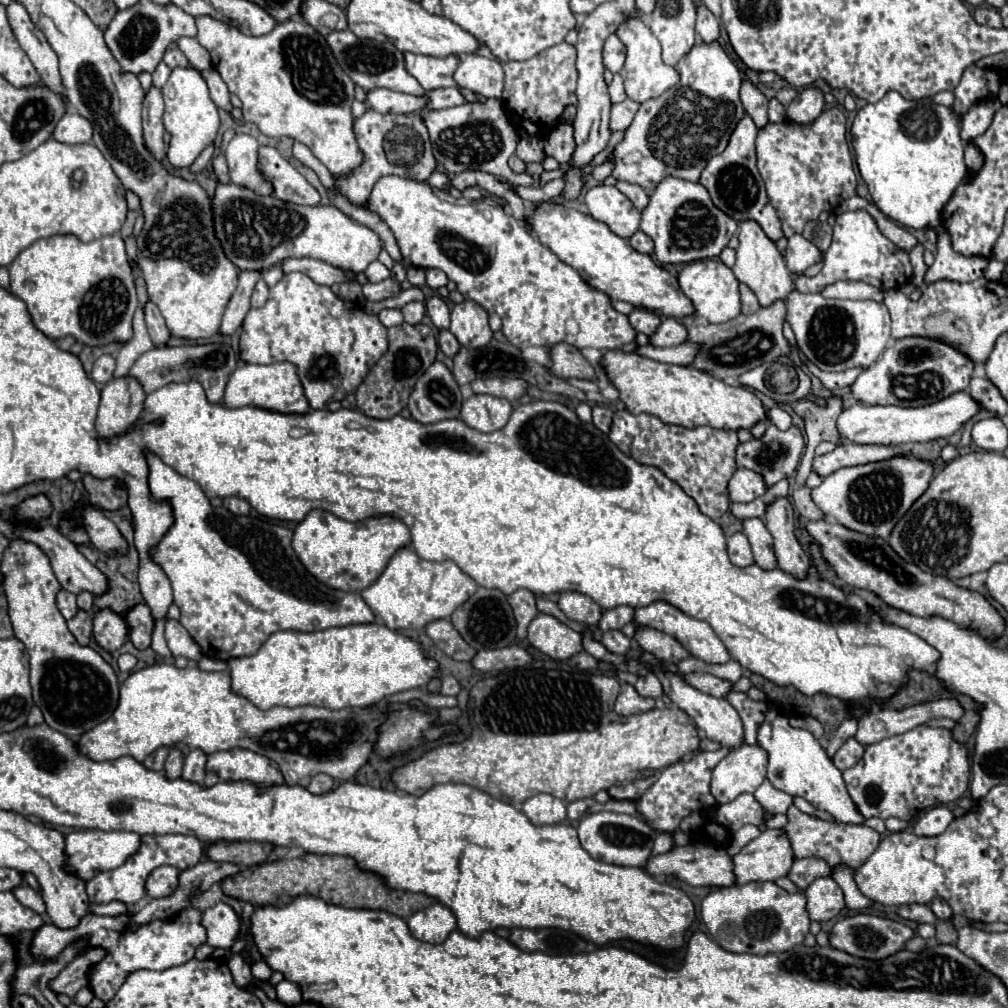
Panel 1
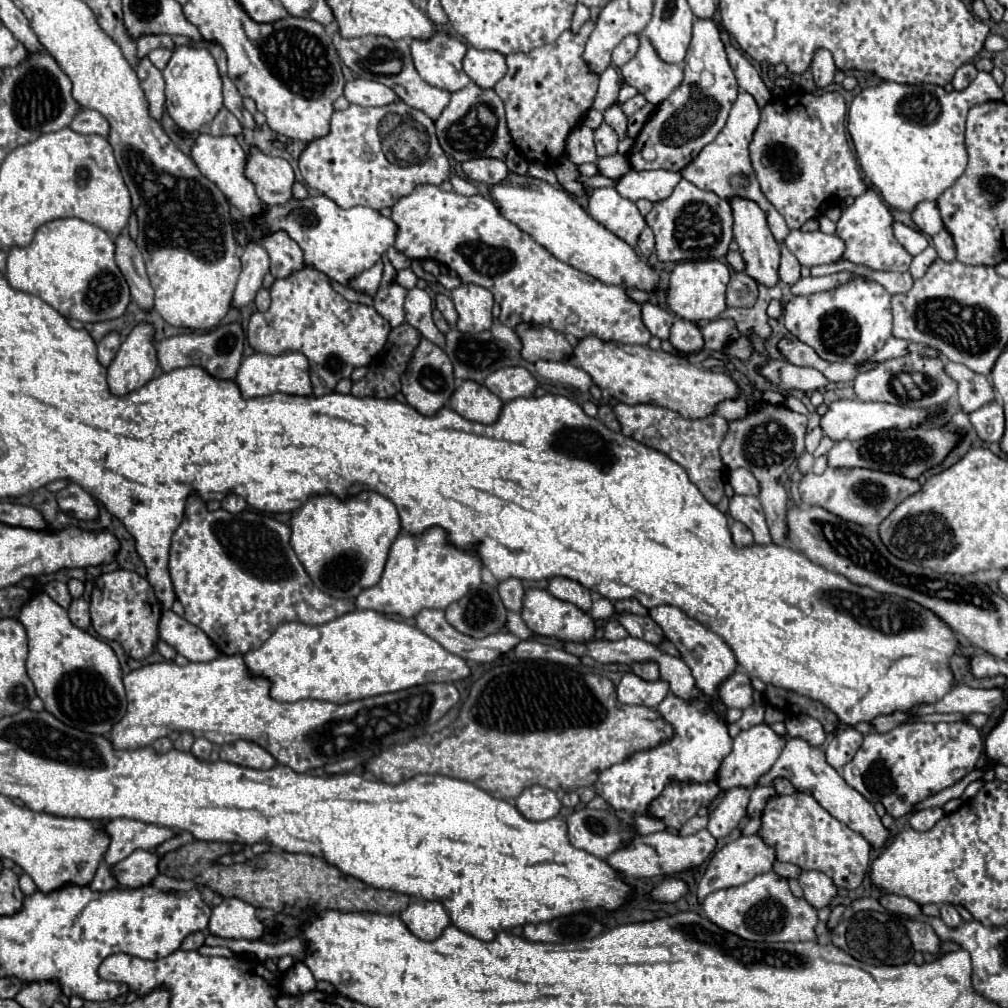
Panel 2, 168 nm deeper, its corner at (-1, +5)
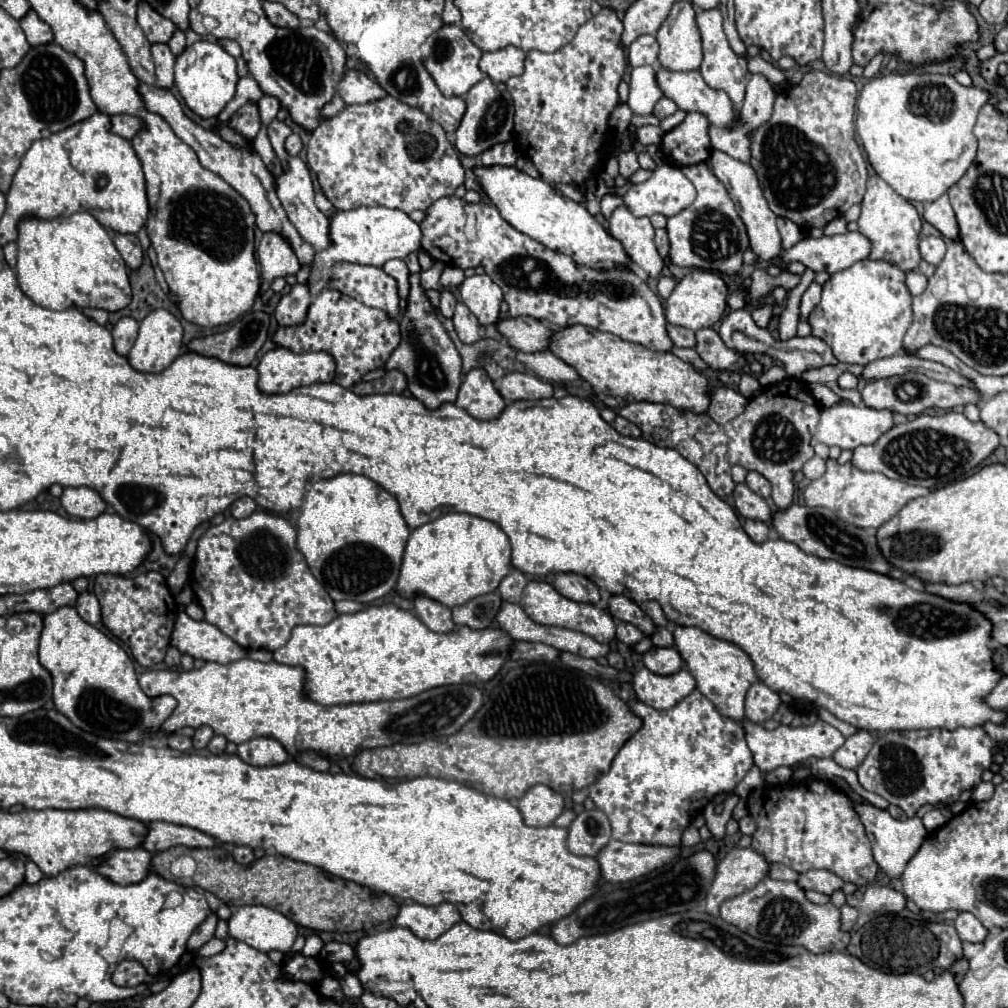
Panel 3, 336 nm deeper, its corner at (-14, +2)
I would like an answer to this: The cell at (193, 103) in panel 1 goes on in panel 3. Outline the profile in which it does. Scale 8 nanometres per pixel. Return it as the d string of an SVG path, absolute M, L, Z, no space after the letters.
M196 42L192 46L186 46L186 50L176 58L174 82L186 106L194 114L198 114L200 118L216 118L236 94L236 60L216 42Z

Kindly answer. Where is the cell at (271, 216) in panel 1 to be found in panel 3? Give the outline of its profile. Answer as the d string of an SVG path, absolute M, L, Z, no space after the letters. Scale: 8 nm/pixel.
M360 206L354 210L340 210L330 216L330 246L316 254L316 262L308 266L306 278L316 268L332 268L338 262L356 262L382 268L388 260L408 256L420 246L420 226L408 218L402 210L390 210L384 206Z

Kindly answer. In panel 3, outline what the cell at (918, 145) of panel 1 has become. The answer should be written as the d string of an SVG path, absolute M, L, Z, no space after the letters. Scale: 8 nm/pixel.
M888 74L888 76L882 76L882 78L867 79L866 85L863 77L856 78L850 75L840 77L847 77L852 80L858 88L857 105L854 111L854 135L856 136L856 140L862 146L866 158L871 167L876 170L876 174L878 174L882 180L886 180L902 198L906 198L906 200L910 200L910 202L934 202L934 200L938 200L942 194L946 194L946 192L950 190L950 186L954 186L954 184L966 174L966 170L970 168L970 164L972 164L974 158L976 158L976 138L974 138L974 134L972 134L972 128L974 128L978 110L990 100L990 92L988 92L988 90L982 90L982 88L976 88L976 86L970 86L970 88L960 86L960 84L954 80L954 76L942 76L942 74Z

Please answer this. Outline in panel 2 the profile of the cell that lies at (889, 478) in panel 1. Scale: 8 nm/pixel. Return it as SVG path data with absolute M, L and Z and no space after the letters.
M827 467L825 473L821 475L807 473L799 483L801 501L805 505L825 507L833 515L845 521L853 521L857 525L879 525L897 507L897 503L917 493L919 489L921 485L917 481L901 475L873 471L873 469L845 469L845 467L841 469Z

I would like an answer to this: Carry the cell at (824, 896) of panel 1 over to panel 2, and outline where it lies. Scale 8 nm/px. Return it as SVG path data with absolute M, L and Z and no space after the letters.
M801 871L799 875L799 885L803 889L803 897L817 909L825 907L831 903L831 899L837 895L837 887L833 881L821 873L821 871Z

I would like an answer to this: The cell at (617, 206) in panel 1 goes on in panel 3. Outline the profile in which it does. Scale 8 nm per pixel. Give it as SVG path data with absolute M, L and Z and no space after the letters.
M618 206L608 218L608 230L618 238L634 264L644 268L652 278L664 268L664 260L654 246L654 228L650 218L634 216L626 206Z

